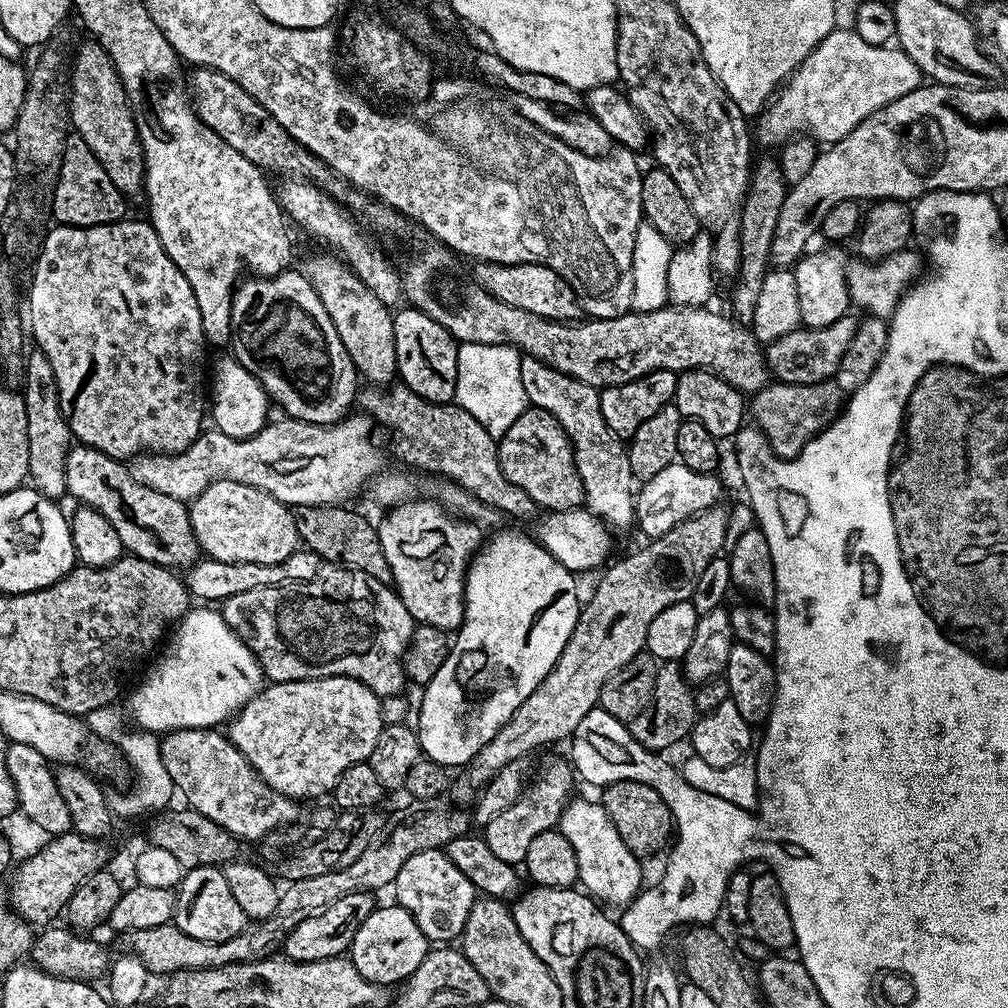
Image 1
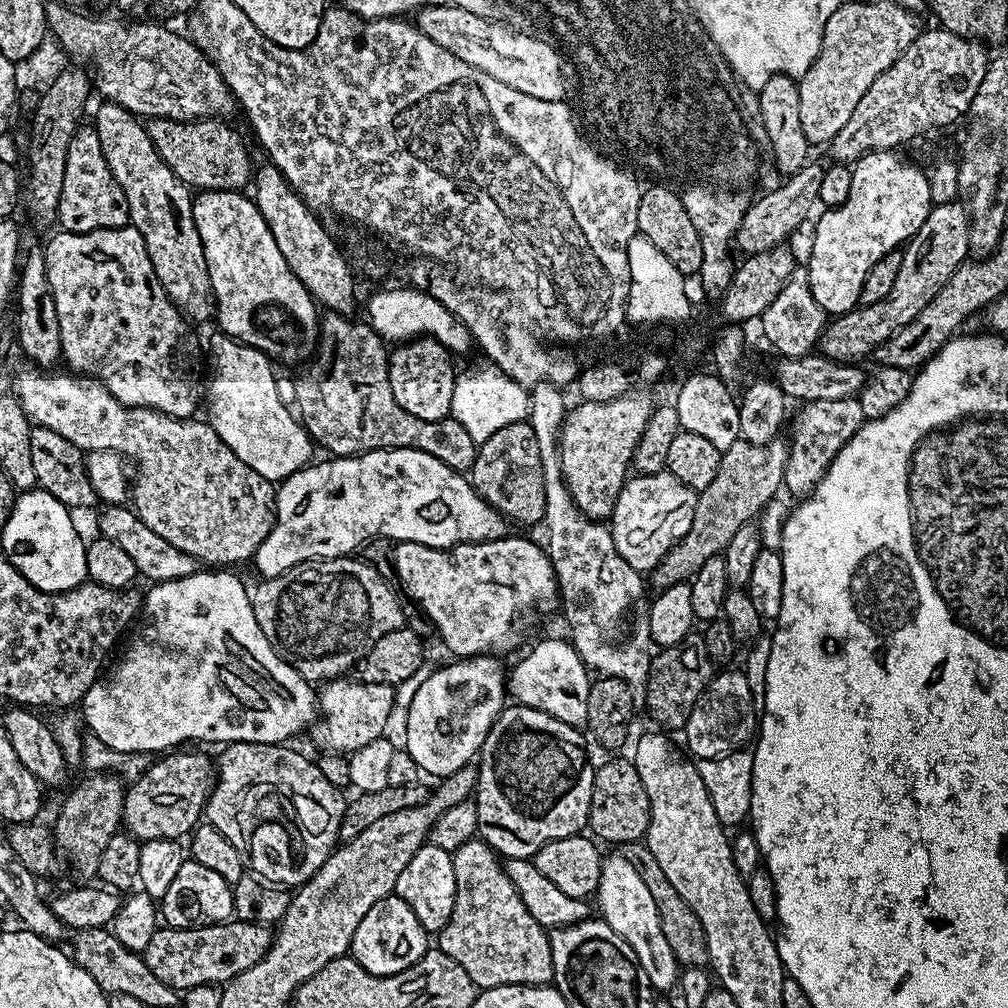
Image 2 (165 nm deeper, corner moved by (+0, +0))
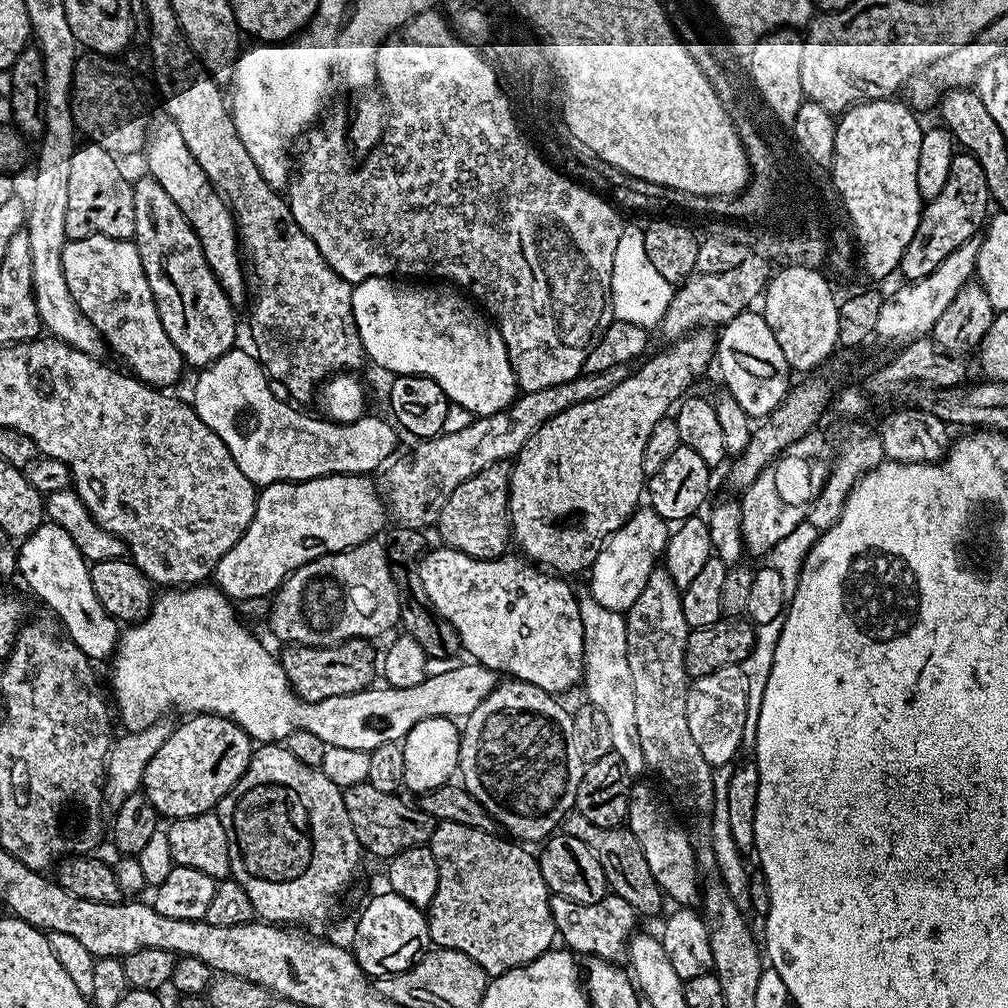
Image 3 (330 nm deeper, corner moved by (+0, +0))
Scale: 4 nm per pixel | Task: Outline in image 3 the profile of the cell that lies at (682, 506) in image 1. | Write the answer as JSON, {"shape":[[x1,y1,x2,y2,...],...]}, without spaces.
{"shape":[[651,506,637,508,631,518,604,541,596,556,596,561,590,569,590,599,611,612,627,613,628,609,634,606,638,594,642,594,646,582,663,557,669,535,669,521,661,518]]}

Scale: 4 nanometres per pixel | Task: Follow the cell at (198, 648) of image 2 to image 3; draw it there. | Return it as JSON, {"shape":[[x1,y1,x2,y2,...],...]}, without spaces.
{"shape":[[176,586,171,590,164,592,155,597,152,602,152,608,148,611,145,620,139,621,133,625,127,625,120,635,120,641,114,653,112,663,114,662,114,670,112,672,112,688,110,690,116,707,116,712,124,724,124,730,131,732,140,732,144,728,150,727,152,724,159,724,165,719,164,711,167,708,176,707,184,714,208,713,210,715,225,716,226,719,233,720,238,727,246,732,248,736,256,742,283,742,290,734,294,734,298,730,307,730,310,734,318,734,318,738,322,738,322,742,327,744,329,748,345,748,346,750,362,750,363,752,373,752,378,746,382,746,386,742,403,741,404,736,411,730,419,720,425,720,431,716,447,716,449,718,467,718,475,708,491,694,493,688,498,683,497,673,491,668,485,668,484,665,475,662,466,662,461,669,451,670,446,674,438,674,437,676,429,676,420,685,412,685,409,688,394,688,389,686,369,686,360,692,351,692,350,694,342,694,341,696,331,696,322,702,312,704,308,700,303,700,296,693,293,681,290,679,290,672,283,668,274,657,268,653,268,648,247,628,244,624,236,621,236,612,233,601,229,600,219,588,215,586]]}

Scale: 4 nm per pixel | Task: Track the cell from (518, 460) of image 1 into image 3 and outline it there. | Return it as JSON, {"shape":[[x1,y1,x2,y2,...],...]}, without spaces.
{"shape":[[501,462,482,470,474,478,462,482,454,494,440,508,438,529,445,545,479,560,499,560,510,544,510,517,508,514,508,477,510,468]]}

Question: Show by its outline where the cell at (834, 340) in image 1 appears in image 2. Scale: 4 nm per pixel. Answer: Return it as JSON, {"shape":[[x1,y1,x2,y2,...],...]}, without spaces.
{"shape":[[953,202,933,206,928,211,926,222,922,222,920,229,903,249,902,270,898,270,898,279,894,282,887,300,877,304,857,306,850,312,829,319,824,325,824,333,820,336,819,355,837,360,840,364,856,364,863,356,871,357,876,349,881,348,899,328,911,322,920,313,922,306,930,306,930,298,934,298,934,294,938,294,938,290,942,290,942,286,950,282,950,274,954,274,954,270,958,270,958,266,969,259,969,242,968,211,965,210,963,203]]}

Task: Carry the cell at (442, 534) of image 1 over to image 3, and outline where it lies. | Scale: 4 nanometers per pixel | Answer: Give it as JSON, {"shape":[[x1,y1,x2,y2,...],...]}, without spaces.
{"shape":[[439,547,433,552,425,551,418,560,423,599,441,621,454,626,461,649,465,653,468,651,475,663,553,694,560,694,581,683,584,674,584,627,580,600,564,581,567,579,533,566,519,555,505,554,499,560,479,560,456,548]]}

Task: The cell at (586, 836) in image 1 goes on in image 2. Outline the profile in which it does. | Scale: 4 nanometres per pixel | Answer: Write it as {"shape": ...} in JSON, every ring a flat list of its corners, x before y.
{"shape":[[622,854,605,855,600,862,600,877,594,893,594,900,600,903,599,915,626,942,630,942,630,950,638,958,642,970,646,970,646,978,657,993,668,992,677,987,681,965,674,958,674,950,670,950,670,942,666,942,666,934,662,934,662,922,658,922,658,906,654,906,654,897,650,895,646,882,638,875,638,870,626,862]]}

